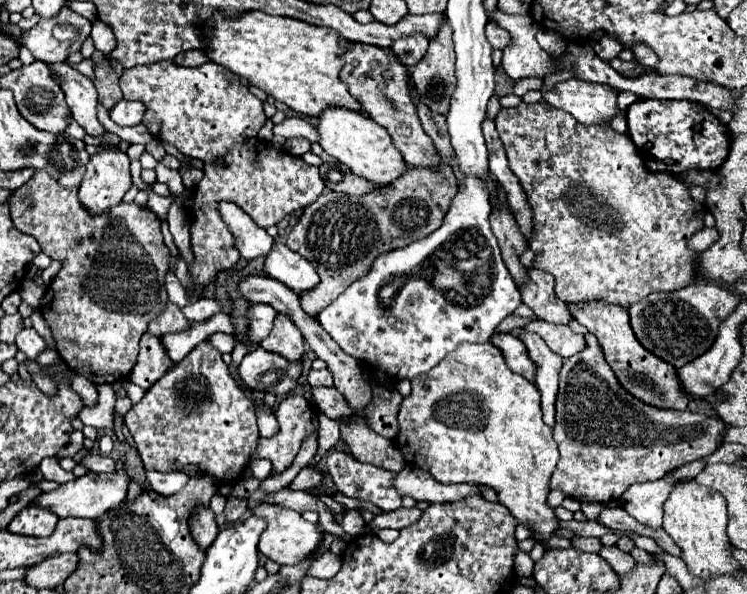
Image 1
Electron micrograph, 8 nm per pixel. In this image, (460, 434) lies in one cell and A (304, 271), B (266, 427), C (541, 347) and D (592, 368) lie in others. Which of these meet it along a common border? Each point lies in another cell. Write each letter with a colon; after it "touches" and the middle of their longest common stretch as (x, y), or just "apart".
A: apart
B: apart
C: touches (540, 405)
D: touches (557, 458)

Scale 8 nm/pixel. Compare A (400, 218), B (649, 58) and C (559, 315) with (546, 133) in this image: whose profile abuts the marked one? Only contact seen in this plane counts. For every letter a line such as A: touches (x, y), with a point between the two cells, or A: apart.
A: apart
B: apart
C: touches (553, 283)

